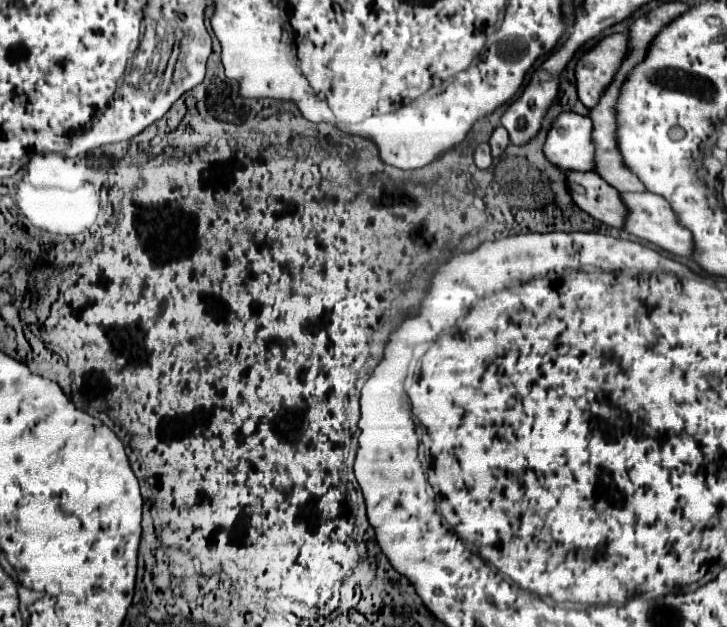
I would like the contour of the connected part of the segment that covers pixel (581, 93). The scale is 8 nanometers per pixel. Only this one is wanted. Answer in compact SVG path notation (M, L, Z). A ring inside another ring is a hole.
M612 34L600 40L592 50L580 56L576 66L576 86L580 102L592 110L600 100L600 94L614 80L620 62L624 62L628 52L628 36Z

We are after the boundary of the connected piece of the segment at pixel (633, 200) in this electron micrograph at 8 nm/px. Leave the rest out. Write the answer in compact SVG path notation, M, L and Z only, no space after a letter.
M626 192L626 194L622 194L622 198L624 198L624 204L630 210L626 226L624 226L626 232L660 246L662 250L666 250L670 254L692 258L692 254L694 254L692 232L688 228L680 226L676 212L672 210L672 206L664 198L660 198L658 194L650 194L650 192Z

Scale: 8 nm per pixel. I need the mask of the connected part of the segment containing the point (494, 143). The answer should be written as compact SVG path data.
M498 126L496 130L494 130L494 134L492 134L492 138L490 138L490 148L492 148L492 156L494 158L498 158L498 156L502 156L502 152L506 150L506 146L510 144L510 138L508 138L508 132L502 128L502 126Z

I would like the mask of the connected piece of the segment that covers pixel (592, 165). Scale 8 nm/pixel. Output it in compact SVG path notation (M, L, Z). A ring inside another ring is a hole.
M574 112L560 114L548 132L544 154L566 170L596 172L596 162L592 162L592 120Z

